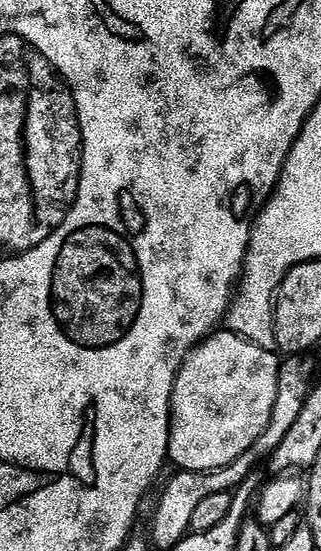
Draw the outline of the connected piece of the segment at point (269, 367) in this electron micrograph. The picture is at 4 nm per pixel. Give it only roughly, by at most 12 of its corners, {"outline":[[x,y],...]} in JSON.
{"outline":[[218,329],[172,389],[169,462],[227,467],[268,429],[274,351]]}

